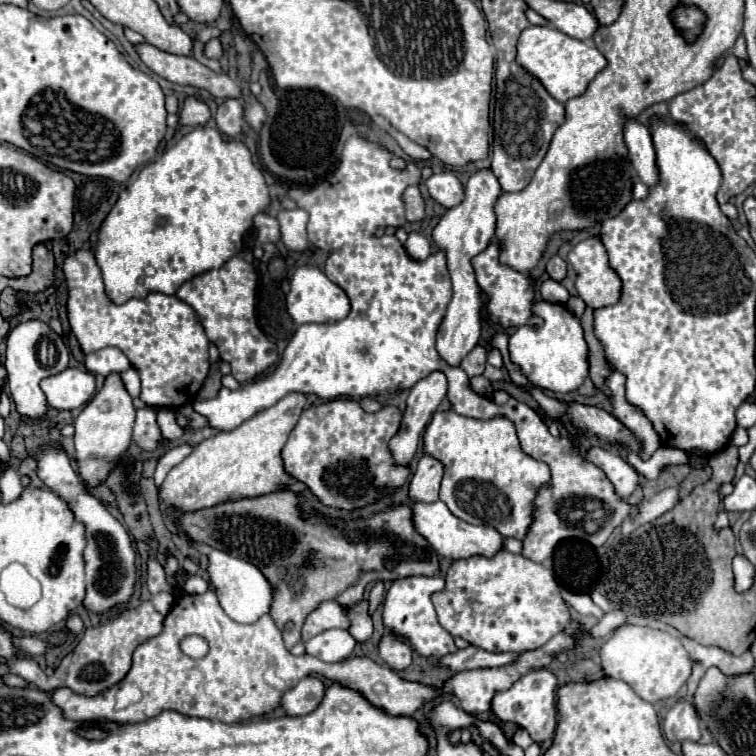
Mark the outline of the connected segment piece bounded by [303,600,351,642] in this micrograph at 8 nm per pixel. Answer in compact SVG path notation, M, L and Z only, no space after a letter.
M327 600L321 602L307 618L303 624L303 642L307 642L309 638L317 636L319 632L331 630L331 628L341 628L341 630L349 630L349 618L347 618L347 610L337 602L337 600Z

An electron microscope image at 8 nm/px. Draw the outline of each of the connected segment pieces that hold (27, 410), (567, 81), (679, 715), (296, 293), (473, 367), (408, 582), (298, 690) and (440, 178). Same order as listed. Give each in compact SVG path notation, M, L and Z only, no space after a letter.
M27 320L11 328L7 336L5 368L7 368L7 382L11 396L23 418L41 418L47 412L47 400L39 388L39 382L51 374L63 372L67 368L67 362L69 362L67 346L63 344L63 338L49 328L47 322Z
M527 26L521 32L517 44L517 62L531 76L539 78L545 90L561 104L569 98L583 94L587 84L607 66L605 56L595 46L575 40L551 26Z
M689 698L677 700L677 704L667 712L667 716L663 718L663 732L671 742L701 738L701 720Z
M301 266L295 270L291 278L291 292L287 294L287 312L297 326L309 322L337 322L343 320L349 310L351 304L347 294L343 292L343 288L333 284L323 270L319 270L317 266Z
M475 346L463 360L461 360L461 368L469 374L469 376L481 376L485 370L485 362L487 362L487 348L485 346Z
M411 576L411 578L399 578L393 582L385 596L385 610L383 610L383 622L387 630L393 630L407 638L407 642L423 656L447 656L457 652L457 646L453 644L453 636L441 628L437 622L437 614L431 602L431 594L443 590L445 580L441 576Z
M307 676L297 686L283 694L281 706L285 708L287 716L305 716L319 706L323 694L325 694L323 682L315 676Z
M439 172L425 178L425 186L433 200L441 206L457 206L463 200L463 186L451 172Z

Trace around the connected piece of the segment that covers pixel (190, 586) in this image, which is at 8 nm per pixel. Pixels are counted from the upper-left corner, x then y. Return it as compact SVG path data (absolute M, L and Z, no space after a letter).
M199 574L189 576L185 580L185 584L183 584L183 590L187 594L203 594L203 592L207 592L207 580L203 576L199 576Z

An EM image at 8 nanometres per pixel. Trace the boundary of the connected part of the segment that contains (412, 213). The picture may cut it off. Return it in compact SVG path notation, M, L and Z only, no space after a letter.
M409 186L405 190L405 206L407 206L407 220L409 222L419 222L423 216L425 216L425 202L423 202L423 196L419 192L417 186Z

